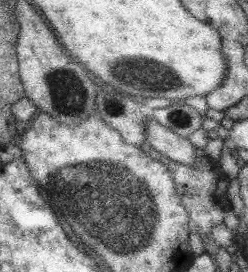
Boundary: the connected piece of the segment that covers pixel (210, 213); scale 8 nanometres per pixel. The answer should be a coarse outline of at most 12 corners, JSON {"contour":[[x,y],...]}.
{"contour":[[195,148],[195,163],[168,161],[188,233],[222,224],[229,178]]}

